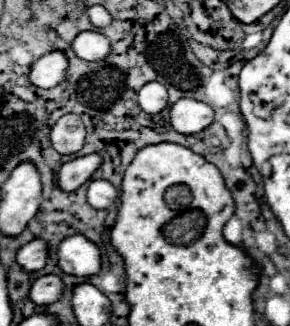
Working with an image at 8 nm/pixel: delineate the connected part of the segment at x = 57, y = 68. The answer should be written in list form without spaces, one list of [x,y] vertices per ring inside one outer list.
[[[52,51],[40,57],[30,69],[30,83],[40,89],[56,87],[66,75],[68,59],[62,51]]]

